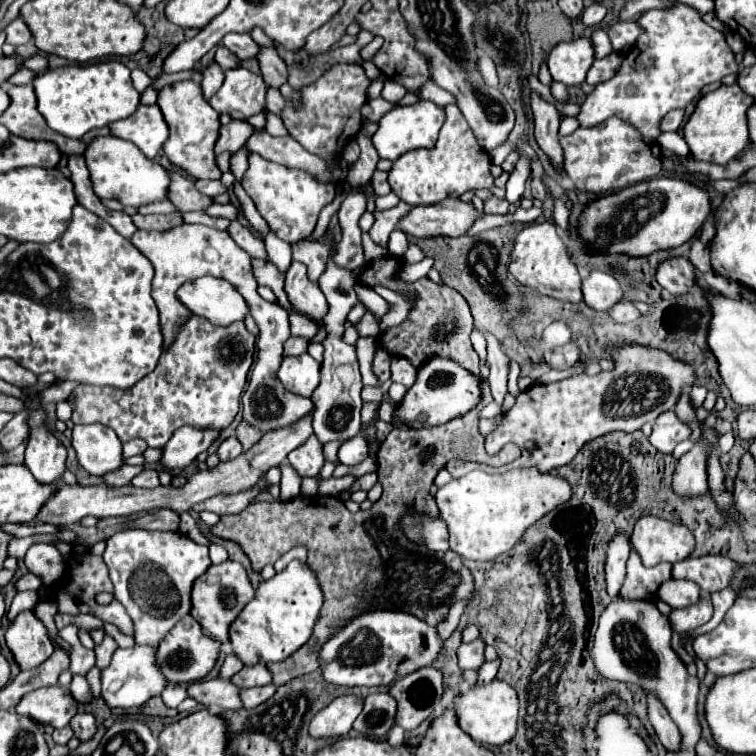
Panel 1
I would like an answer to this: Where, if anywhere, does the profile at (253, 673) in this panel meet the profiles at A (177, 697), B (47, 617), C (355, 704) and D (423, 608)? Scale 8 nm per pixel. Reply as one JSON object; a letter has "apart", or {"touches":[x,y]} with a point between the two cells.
{"A":"apart","B":"apart","C":"apart","D":{"touches":[269,672]}}

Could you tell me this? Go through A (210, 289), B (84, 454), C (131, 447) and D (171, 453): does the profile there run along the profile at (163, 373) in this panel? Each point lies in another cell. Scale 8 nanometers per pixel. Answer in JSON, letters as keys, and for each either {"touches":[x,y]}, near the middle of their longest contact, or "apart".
{"A":{"touches":[215,323]},"B":{"touches":[102,425]},"C":{"touches":[136,438]},"D":{"touches":[190,425]}}

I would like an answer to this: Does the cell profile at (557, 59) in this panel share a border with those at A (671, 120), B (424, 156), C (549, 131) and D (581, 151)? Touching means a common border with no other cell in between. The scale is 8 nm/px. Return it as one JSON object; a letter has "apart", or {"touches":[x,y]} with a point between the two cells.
{"A":"apart","B":"apart","C":"apart","D":"apart"}

